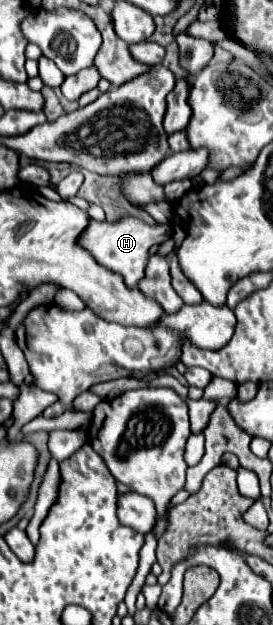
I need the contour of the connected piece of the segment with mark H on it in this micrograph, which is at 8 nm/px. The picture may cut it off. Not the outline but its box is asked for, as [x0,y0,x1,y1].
[80,218,168,288]

